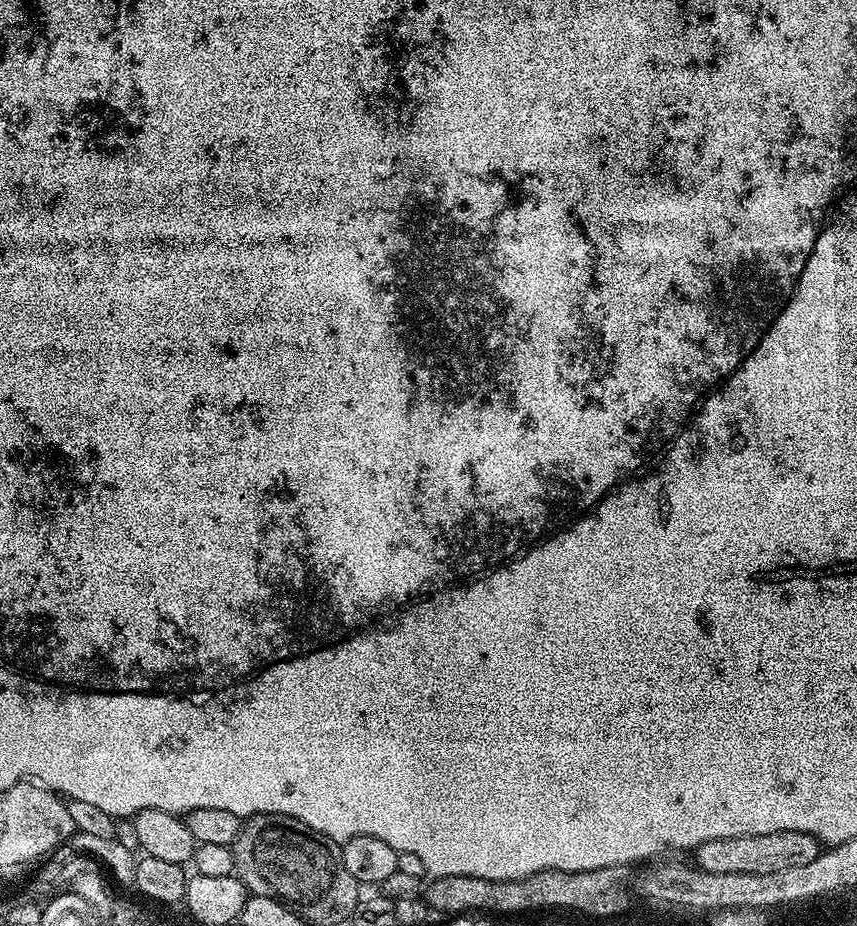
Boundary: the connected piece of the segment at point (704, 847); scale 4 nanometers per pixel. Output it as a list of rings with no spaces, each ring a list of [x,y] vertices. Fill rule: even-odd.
[[[778,830],[774,834],[750,834],[699,844],[694,849],[694,864],[710,874],[775,874],[777,870],[787,870],[789,866],[814,862],[821,851],[821,841],[815,836],[798,830]]]

